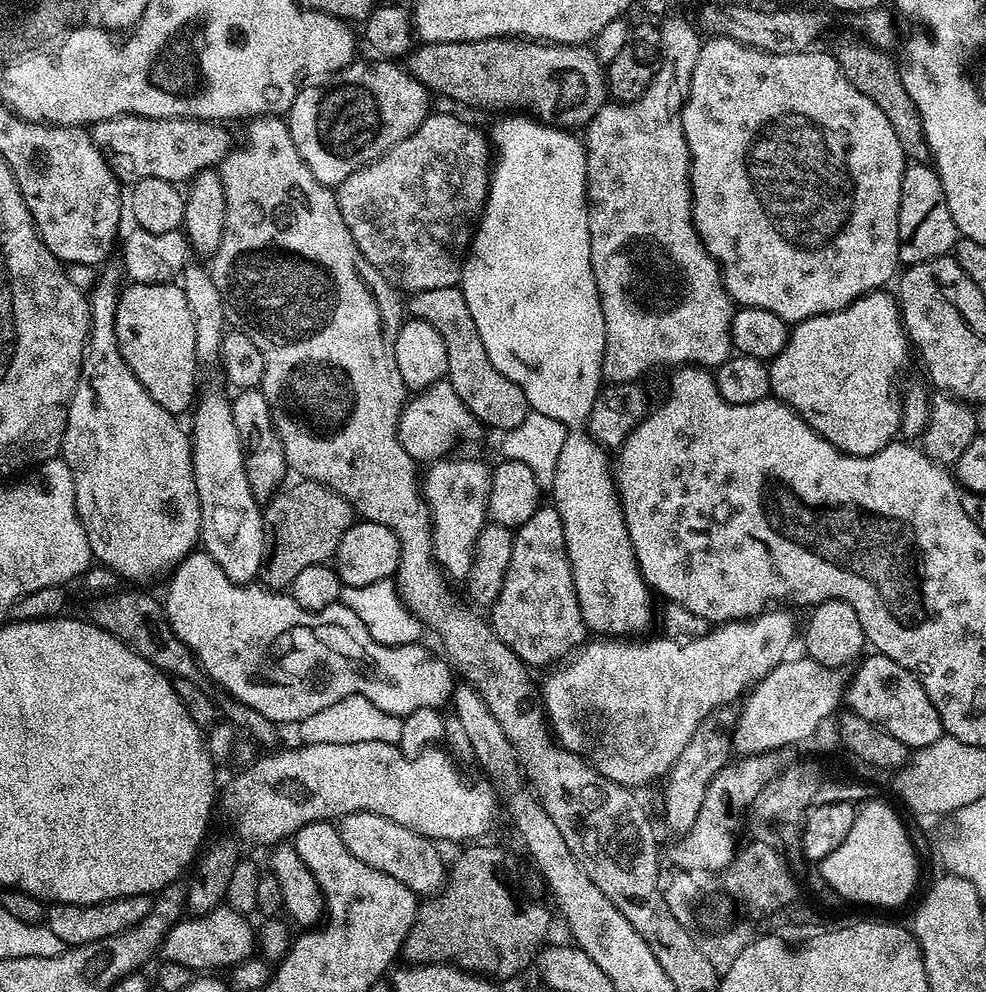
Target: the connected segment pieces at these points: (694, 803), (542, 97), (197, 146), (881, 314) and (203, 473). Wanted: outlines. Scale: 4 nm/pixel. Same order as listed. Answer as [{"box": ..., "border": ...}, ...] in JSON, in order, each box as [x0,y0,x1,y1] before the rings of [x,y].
[{"box":[664,710,734,834],"border":[[[728,710],[711,712],[700,723],[690,742],[686,742],[686,750],[678,754],[675,766],[668,772],[668,785],[664,788],[664,824],[670,831],[676,832],[675,834],[683,834],[692,829],[702,810],[702,802],[706,798],[710,782],[729,761],[728,754],[732,754],[734,750],[730,731],[733,720],[733,713],[728,713]]]},{"box":[406,36,609,130],"border":[[[506,36],[474,42],[420,42],[406,57],[406,71],[429,93],[449,96],[460,104],[525,112],[553,128],[580,130],[609,99],[605,65],[590,49],[582,44],[545,44]]]},{"box":[91,116,233,186],"border":[[[115,116],[106,118],[102,122],[91,125],[92,141],[99,146],[104,161],[112,168],[117,180],[125,185],[137,184],[142,178],[162,178],[177,186],[191,181],[199,172],[215,169],[220,161],[228,155],[233,147],[232,136],[227,127],[216,122],[209,122],[199,118],[146,118],[145,116]]]},{"box":[768,290,910,456],"border":[[[877,290],[867,292],[864,296],[859,296],[850,306],[846,306],[837,312],[830,314],[818,314],[814,318],[806,318],[801,324],[791,325],[786,346],[768,364],[770,374],[771,395],[777,400],[781,400],[786,406],[790,406],[811,428],[826,442],[830,442],[839,452],[844,452],[848,456],[869,456],[878,454],[887,444],[893,443],[900,432],[900,409],[902,407],[901,389],[896,389],[896,379],[900,376],[900,371],[904,368],[904,363],[908,360],[910,353],[910,341],[907,332],[904,331],[904,322],[900,319],[900,306],[895,295],[892,296],[888,290]]]},{"box":[190,392,267,584],"border":[[[218,392],[202,396],[192,412],[192,428],[190,424],[192,469],[202,510],[200,544],[228,578],[236,584],[251,583],[257,579],[267,553],[263,511],[250,490],[244,448],[234,424],[231,401]]]}]

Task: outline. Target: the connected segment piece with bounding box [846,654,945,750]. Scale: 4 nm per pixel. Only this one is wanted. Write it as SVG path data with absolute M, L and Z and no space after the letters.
M879 654L871 655L865 655L859 665L861 668L857 667L853 671L846 693L847 707L870 723L894 734L894 738L898 738L898 742L902 742L910 750L930 746L930 742L945 735L938 710L934 710L920 679L890 658Z

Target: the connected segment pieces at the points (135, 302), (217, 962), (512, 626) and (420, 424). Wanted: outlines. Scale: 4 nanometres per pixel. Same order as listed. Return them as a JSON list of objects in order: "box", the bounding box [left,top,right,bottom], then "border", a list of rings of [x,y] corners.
[{"box":[116,283,198,414],"border":[[[129,283],[121,291],[118,310],[116,311],[116,341],[120,347],[122,358],[130,370],[134,370],[134,378],[142,382],[146,394],[162,406],[162,410],[173,414],[181,414],[193,407],[196,392],[196,370],[198,363],[195,356],[194,320],[183,287],[179,283],[171,284],[133,284]]]},{"box":[159,906,257,974],"border":[[[227,906],[215,908],[213,912],[207,912],[205,916],[189,915],[187,918],[181,918],[177,920],[176,925],[166,934],[164,943],[160,945],[159,955],[161,957],[164,956],[163,959],[167,963],[186,966],[196,974],[203,973],[205,970],[216,970],[212,968],[231,970],[235,964],[240,964],[243,960],[253,959],[254,953],[257,951],[257,929],[254,927],[254,924],[252,928],[252,924],[248,920],[251,919],[245,913],[236,912]]]},{"box":[490,506,589,666],"border":[[[542,506],[537,512],[530,514],[524,525],[515,529],[514,550],[510,550],[510,566],[506,566],[502,590],[490,609],[490,623],[498,638],[502,638],[502,642],[506,642],[510,650],[514,650],[518,659],[529,666],[559,665],[565,658],[571,657],[574,650],[579,649],[589,635],[582,618],[582,610],[578,606],[578,594],[574,590],[572,567],[565,546],[562,518],[556,507]]]},{"box":[396,380,482,462],"border":[[[439,380],[431,387],[417,391],[413,396],[416,397],[413,400],[411,397],[400,411],[400,421],[396,427],[396,436],[402,442],[406,454],[410,454],[413,460],[434,462],[445,459],[459,440],[472,440],[482,432],[480,421],[474,418],[474,414],[470,414],[470,410],[466,410],[451,380]]]}]

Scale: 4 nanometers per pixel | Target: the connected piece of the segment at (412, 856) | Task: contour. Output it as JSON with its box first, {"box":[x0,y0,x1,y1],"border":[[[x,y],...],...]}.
{"box":[338,812,446,898],"border":[[[355,812],[343,817],[338,827],[346,850],[350,850],[350,854],[354,854],[358,862],[366,862],[366,866],[374,866],[374,870],[382,870],[382,874],[390,874],[390,878],[398,878],[398,882],[402,882],[402,886],[416,893],[417,897],[427,898],[444,887],[446,860],[444,864],[439,850],[436,849],[439,847],[422,834],[414,830],[406,830],[406,826],[398,826],[398,822],[390,822],[390,818],[382,818],[382,814],[370,814],[369,812]]]}

